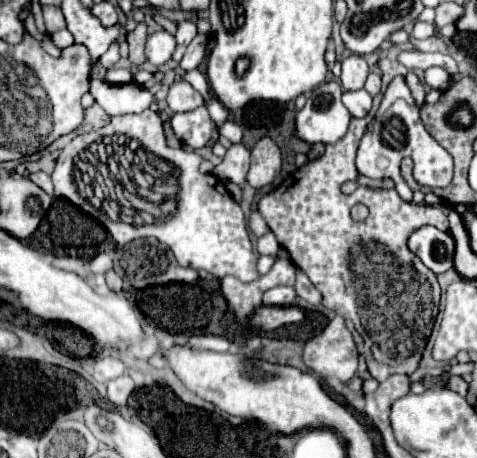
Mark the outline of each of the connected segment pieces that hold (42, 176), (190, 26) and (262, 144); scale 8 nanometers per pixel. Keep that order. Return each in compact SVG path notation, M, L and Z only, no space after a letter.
M32 173L30 179L32 179L38 187L42 187L48 195L54 193L54 187L52 187L52 179L50 179L50 175L46 175L46 173Z
M186 19L186 21L180 21L180 23L176 25L176 41L178 41L178 43L188 45L194 37L196 37L196 25L194 25L194 21Z
M270 137L260 139L252 149L252 165L248 171L248 185L262 189L270 185L280 173L280 151Z

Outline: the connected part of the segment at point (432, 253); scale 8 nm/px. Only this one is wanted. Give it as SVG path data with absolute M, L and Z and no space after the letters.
M420 227L408 237L410 251L436 275L452 269L454 239L436 227Z

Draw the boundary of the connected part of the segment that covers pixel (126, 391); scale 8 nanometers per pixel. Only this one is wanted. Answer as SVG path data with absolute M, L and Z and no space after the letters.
M122 375L118 379L108 381L106 387L108 387L108 401L112 401L116 407L126 405L126 399L134 391L134 383L132 383L132 379L128 375Z

